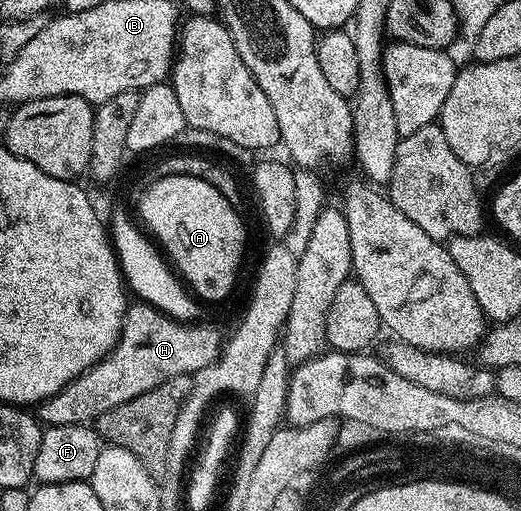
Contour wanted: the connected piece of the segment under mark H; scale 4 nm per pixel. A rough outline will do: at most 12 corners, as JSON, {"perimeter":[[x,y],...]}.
{"perimeter":[[144,301],[102,362],[36,407],[46,427],[96,423],[221,355],[223,334]]}

